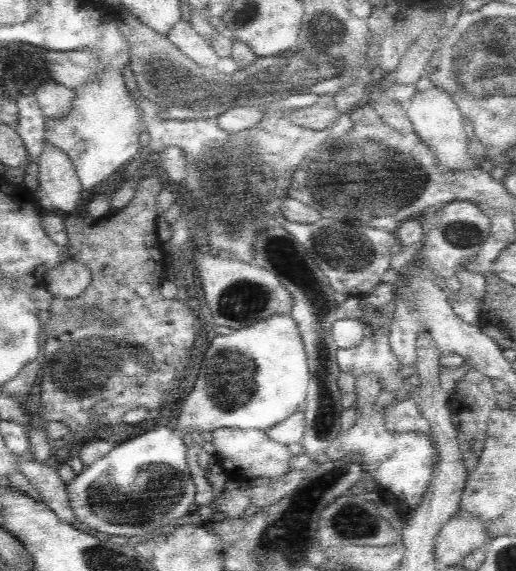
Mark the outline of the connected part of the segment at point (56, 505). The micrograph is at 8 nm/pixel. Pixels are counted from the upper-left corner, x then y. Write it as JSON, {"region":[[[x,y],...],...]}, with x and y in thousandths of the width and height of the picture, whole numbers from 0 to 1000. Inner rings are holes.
{"region":[[[37,807],[37,821],[45,832],[56,835],[60,849],[79,863],[83,877],[91,888],[110,902],[110,909],[126,919],[138,919],[149,905],[138,891],[134,867],[130,867],[130,849],[118,842],[114,828],[107,818],[95,818],[76,807]]]}

